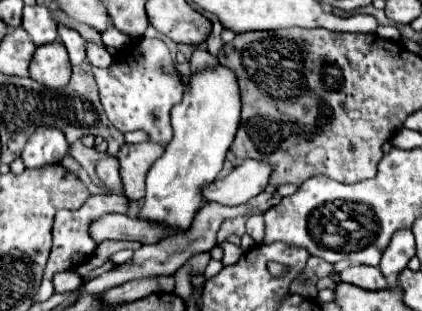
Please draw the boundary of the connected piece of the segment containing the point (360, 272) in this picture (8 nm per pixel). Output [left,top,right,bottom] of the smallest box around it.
[343,266,387,290]

